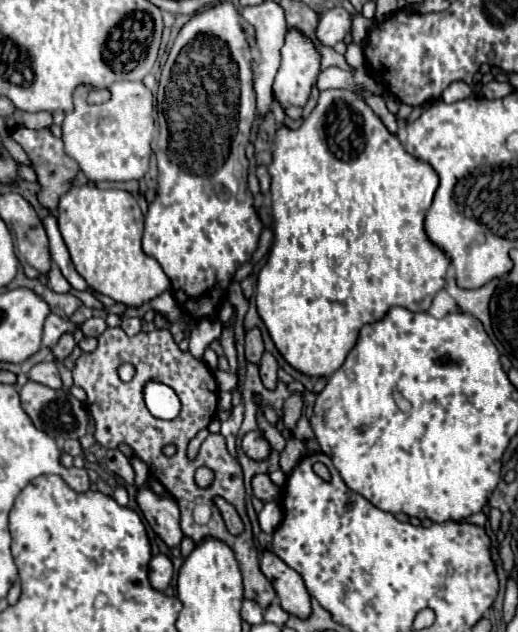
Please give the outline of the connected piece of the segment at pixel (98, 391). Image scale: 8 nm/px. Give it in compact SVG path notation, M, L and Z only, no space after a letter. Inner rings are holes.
M107 327L105 333L99 335L97 349L93 353L83 353L77 359L77 363L73 367L73 379L75 379L75 385L87 393L85 403L87 403L89 413L93 415L95 439L107 449L115 449L121 443L129 445L133 449L133 457L139 457L149 467L151 477L157 479L159 483L163 483L167 493L177 501L177 505L181 509L183 535L193 539L193 543L197 543L197 545L201 541L205 541L207 537L227 543L233 549L235 559L239 561L245 597L257 601L263 609L267 609L267 605L275 599L275 591L273 591L271 581L261 573L261 567L259 567L259 551L255 547L251 521L245 511L245 487L243 487L241 465L229 455L227 441L223 435L209 435L203 441L195 461L189 461L185 455L189 441L201 429L205 429L217 413L217 383L215 383L215 377L211 375L211 371L205 367L205 363L201 359L195 359L189 351L187 353L179 351L177 343L173 341L173 337L167 329L159 329L159 331L155 329L149 333L137 333L137 335L129 337L121 327L115 327L115 329ZM121 363L131 363L135 367L133 381L123 383L119 379L117 367ZM149 379L161 379L161 383L169 383L177 391L177 395L183 403L181 415L177 419L161 421L161 419L153 419L153 415L149 415L149 411L141 399L141 387ZM169 443L177 445L177 453L173 457L165 457L161 453L163 445L169 445ZM201 465L207 465L215 473L215 481L209 489L199 489L193 481L193 475ZM215 497L227 499L227 503L231 503L237 509L239 517L245 523L245 531L241 535L231 535L227 531L225 521L223 521L219 509L215 507ZM199 503L213 505L213 515L207 525L197 525L191 517L193 507Z

